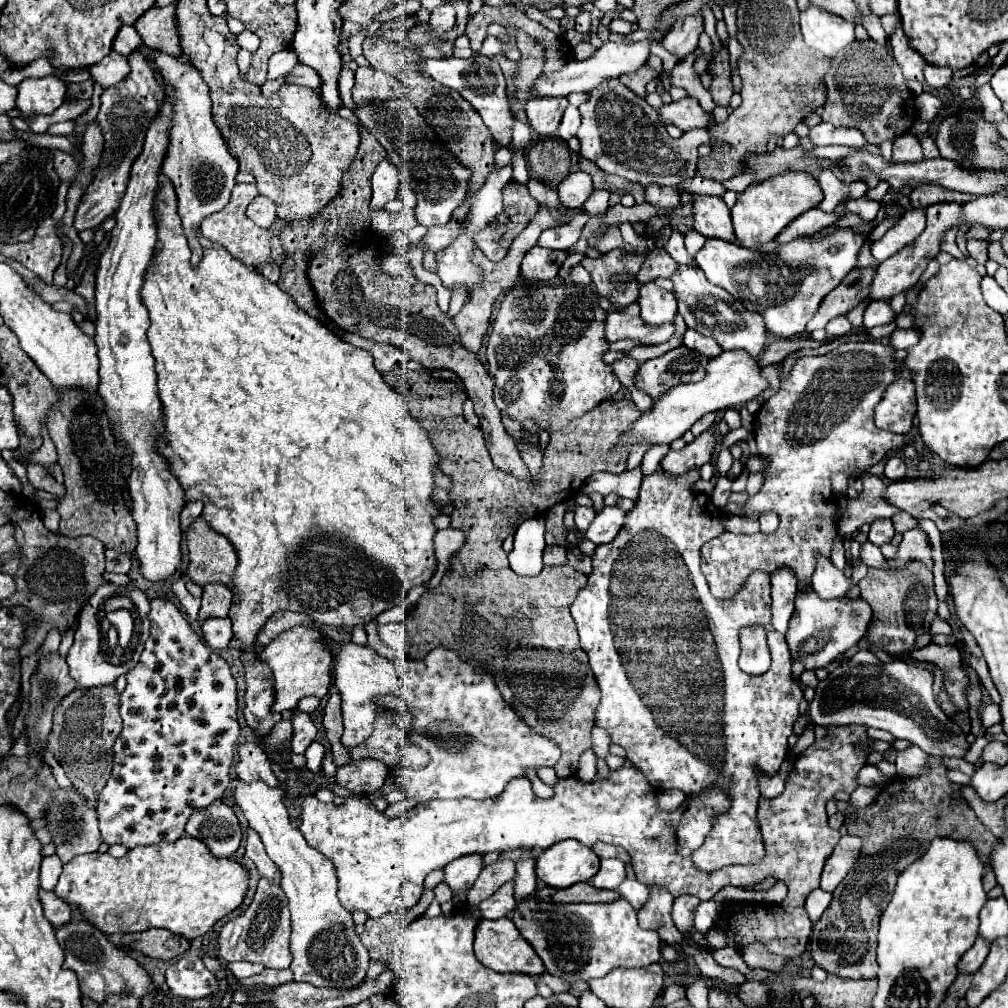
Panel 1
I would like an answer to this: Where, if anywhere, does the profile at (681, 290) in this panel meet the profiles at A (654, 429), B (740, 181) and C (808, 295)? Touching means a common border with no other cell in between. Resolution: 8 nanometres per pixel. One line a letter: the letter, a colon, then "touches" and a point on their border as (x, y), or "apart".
A: touches (743, 350)
B: apart
C: touches (735, 298)

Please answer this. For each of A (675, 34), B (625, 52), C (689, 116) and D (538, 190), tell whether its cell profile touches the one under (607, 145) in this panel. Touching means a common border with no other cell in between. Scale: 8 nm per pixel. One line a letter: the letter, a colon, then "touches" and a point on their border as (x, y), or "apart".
A: apart
B: touches (604, 81)
C: touches (659, 119)
D: apart

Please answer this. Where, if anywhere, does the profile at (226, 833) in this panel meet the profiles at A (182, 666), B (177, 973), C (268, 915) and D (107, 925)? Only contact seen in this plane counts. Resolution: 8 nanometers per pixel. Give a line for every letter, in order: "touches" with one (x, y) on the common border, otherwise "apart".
A: touches (197, 809)
B: apart
C: apart
D: touches (207, 847)

